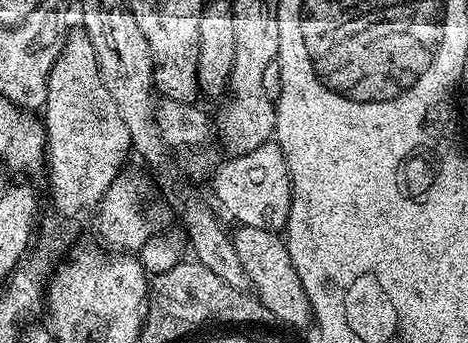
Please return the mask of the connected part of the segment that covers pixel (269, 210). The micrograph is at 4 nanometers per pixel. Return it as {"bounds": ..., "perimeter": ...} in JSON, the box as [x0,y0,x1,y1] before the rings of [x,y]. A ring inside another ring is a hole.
{"bounds":[215,140,292,233],"perimeter":[[[270,140],[262,147],[254,147],[254,151],[241,153],[228,160],[232,161],[223,162],[219,166],[220,177],[224,177],[224,181],[220,181],[220,193],[215,196],[215,200],[219,204],[224,204],[224,209],[233,217],[233,222],[246,227],[262,227],[266,231],[280,233],[288,224],[292,202],[292,180],[290,171],[286,167],[286,155],[282,155],[279,145],[275,140]]]}

